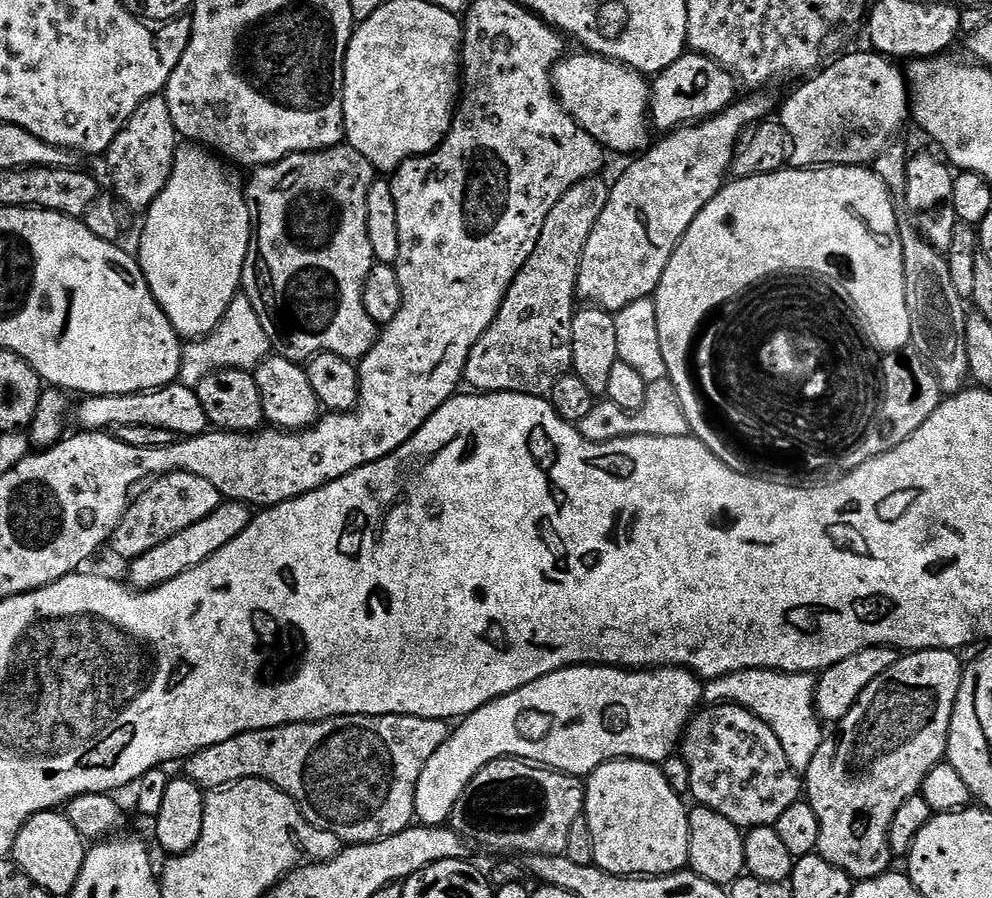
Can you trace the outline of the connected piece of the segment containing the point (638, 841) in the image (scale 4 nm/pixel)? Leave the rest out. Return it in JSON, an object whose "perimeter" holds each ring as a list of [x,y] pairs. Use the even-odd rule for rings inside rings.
{"perimeter":[[[606,760],[587,777],[583,815],[594,837],[596,865],[610,874],[665,876],[689,867],[689,809],[666,782],[661,765],[645,760]]]}

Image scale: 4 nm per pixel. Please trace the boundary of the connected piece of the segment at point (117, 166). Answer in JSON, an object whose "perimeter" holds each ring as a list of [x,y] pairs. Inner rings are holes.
{"perimeter":[[[163,95],[146,98],[146,102],[134,110],[106,153],[108,164],[112,167],[112,184],[116,187],[115,195],[119,203],[131,208],[136,214],[147,210],[166,186],[177,147],[178,133],[170,118],[167,99]]]}

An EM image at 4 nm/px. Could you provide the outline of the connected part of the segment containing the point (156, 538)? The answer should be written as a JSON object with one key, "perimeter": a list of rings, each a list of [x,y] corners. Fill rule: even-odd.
{"perimeter":[[[172,472],[169,476],[157,476],[129,504],[124,520],[112,531],[110,548],[113,548],[124,562],[134,561],[146,554],[146,550],[162,546],[166,538],[174,538],[178,530],[186,530],[186,526],[202,522],[206,514],[214,514],[221,502],[220,492],[214,490],[214,486],[206,482],[206,478],[198,478],[198,474]]]}

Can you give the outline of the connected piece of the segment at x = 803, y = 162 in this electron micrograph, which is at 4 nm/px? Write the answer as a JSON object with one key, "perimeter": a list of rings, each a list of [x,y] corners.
{"perimeter":[[[865,50],[852,52],[832,65],[821,67],[811,78],[799,85],[800,89],[789,98],[778,112],[778,123],[788,136],[790,164],[793,168],[830,168],[837,164],[849,166],[868,166],[884,153],[893,143],[896,131],[910,116],[910,93],[903,71],[896,68],[889,57],[879,52]]]}

